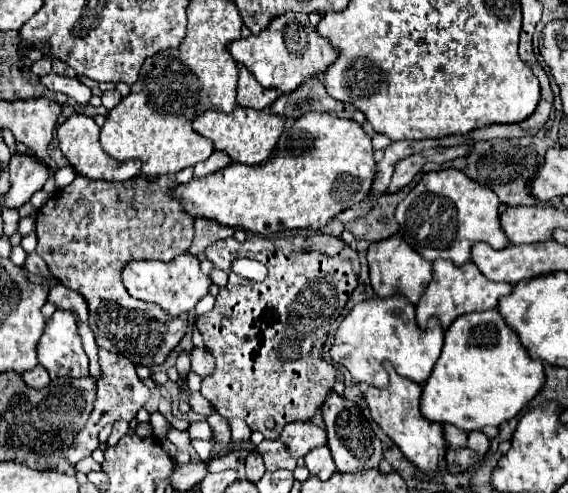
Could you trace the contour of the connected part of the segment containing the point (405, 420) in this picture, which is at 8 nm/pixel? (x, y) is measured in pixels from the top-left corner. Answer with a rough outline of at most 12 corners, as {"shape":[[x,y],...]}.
{"shape":[[408,378],[368,388],[374,422],[426,476],[446,454]]}

